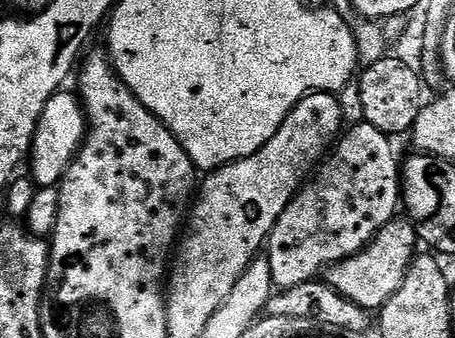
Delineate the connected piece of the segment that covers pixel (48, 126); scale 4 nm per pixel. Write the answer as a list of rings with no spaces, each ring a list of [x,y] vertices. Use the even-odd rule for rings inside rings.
[[[62,88],[47,100],[43,108],[43,116],[39,116],[39,124],[35,128],[33,147],[29,150],[27,170],[34,182],[41,188],[60,187],[65,174],[71,168],[73,159],[81,150],[87,135],[87,119],[85,107],[82,106],[80,97],[73,94],[69,88]]]

